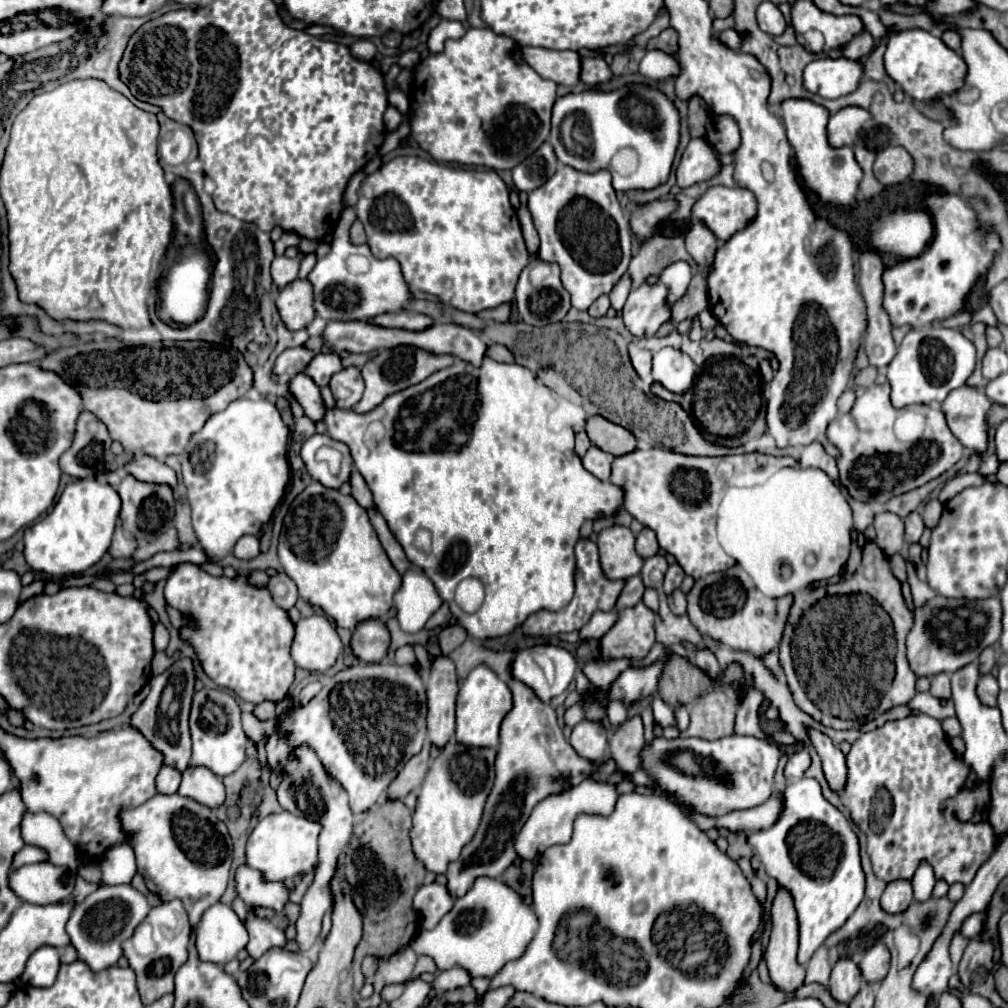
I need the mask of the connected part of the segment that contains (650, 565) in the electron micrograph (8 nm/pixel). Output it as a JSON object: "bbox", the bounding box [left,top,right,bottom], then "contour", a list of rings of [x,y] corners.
{"bbox":[640,555,668,589],"contour":[[[654,555],[654,557],[644,559],[644,567],[640,571],[640,577],[642,577],[642,581],[644,581],[646,587],[662,589],[662,581],[664,581],[666,569],[668,569],[666,559],[662,555]]]}

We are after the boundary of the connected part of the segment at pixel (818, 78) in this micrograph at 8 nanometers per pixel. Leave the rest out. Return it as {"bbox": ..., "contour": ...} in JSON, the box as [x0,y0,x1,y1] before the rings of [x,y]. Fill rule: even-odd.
{"bbox":[804,57,862,99],"contour":[[[838,57],[816,59],[804,69],[804,87],[824,99],[838,99],[852,93],[862,79],[862,63]]]}

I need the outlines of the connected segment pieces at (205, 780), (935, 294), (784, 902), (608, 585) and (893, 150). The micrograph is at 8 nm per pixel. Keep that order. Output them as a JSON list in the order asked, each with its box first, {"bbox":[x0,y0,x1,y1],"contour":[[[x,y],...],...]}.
[{"bbox":[178,765,226,809],"contour":[[[192,765],[182,771],[182,783],[178,793],[212,809],[220,807],[226,799],[222,779],[212,771],[208,771],[206,767],[192,767]]]},{"bbox":[884,195,1000,327],"contour":[[[930,195],[926,207],[934,217],[934,239],[928,249],[914,257],[900,261],[896,267],[886,269],[884,279],[884,309],[894,327],[910,325],[922,327],[938,319],[952,317],[962,309],[966,295],[974,283],[986,275],[992,257],[1000,251],[1000,241],[994,233],[982,235],[976,221],[976,211],[960,195]]]},{"bbox":[766,887,804,993],"contour":[[[778,887],[778,893],[772,901],[772,935],[770,935],[770,945],[768,945],[768,951],[766,951],[766,967],[768,967],[768,973],[770,973],[770,979],[772,983],[786,991],[786,993],[792,993],[796,991],[802,983],[804,983],[804,965],[800,965],[796,961],[796,949],[798,949],[798,915],[796,915],[796,909],[794,909],[794,903],[792,903],[792,895],[788,889],[784,887]]]},{"bbox":[522,539,624,637],"contour":[[[580,539],[576,543],[576,593],[574,599],[570,601],[570,605],[562,611],[538,611],[532,613],[524,623],[522,623],[522,631],[524,635],[532,635],[532,637],[552,637],[558,633],[570,633],[570,631],[578,631],[582,625],[588,623],[588,619],[592,617],[594,611],[612,611],[616,607],[616,601],[620,597],[620,591],[624,587],[624,581],[610,581],[598,561],[598,547],[594,541],[590,539]]]},{"bbox":[876,147,914,185],"contour":[[[886,147],[876,157],[876,179],[884,185],[896,185],[910,177],[914,161],[904,147]]]}]

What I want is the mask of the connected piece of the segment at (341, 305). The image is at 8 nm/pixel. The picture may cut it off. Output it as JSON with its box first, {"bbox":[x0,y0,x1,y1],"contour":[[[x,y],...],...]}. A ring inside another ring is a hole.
{"bbox":[308,207,410,321],"contour":[[[346,207],[334,231],[334,241],[330,251],[320,257],[314,269],[308,273],[308,281],[314,287],[314,309],[318,317],[330,321],[368,321],[382,313],[400,311],[410,301],[408,285],[400,273],[400,265],[396,259],[376,259],[370,253],[368,245],[352,245],[348,239],[348,229],[356,219],[356,211]],[[362,255],[368,259],[368,269],[364,273],[354,273],[350,269],[350,257]]]}

